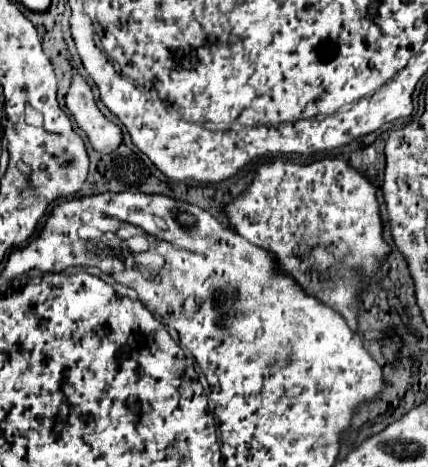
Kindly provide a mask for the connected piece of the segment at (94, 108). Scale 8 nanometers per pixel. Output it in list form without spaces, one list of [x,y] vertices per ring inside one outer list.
[[[78,71],[72,75],[72,85],[66,93],[66,109],[76,119],[78,127],[86,131],[92,147],[98,153],[112,153],[118,149],[122,143],[120,127],[102,115],[88,81]]]

